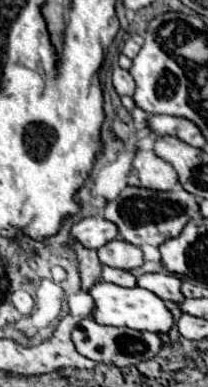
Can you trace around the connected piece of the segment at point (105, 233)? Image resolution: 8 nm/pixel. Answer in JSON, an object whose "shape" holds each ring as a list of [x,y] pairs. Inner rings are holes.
{"shape":[[[99,216],[97,218],[83,218],[71,226],[71,238],[77,240],[79,244],[83,244],[85,248],[93,248],[93,250],[115,240],[117,236],[119,234],[117,234],[115,224],[111,224]]]}

